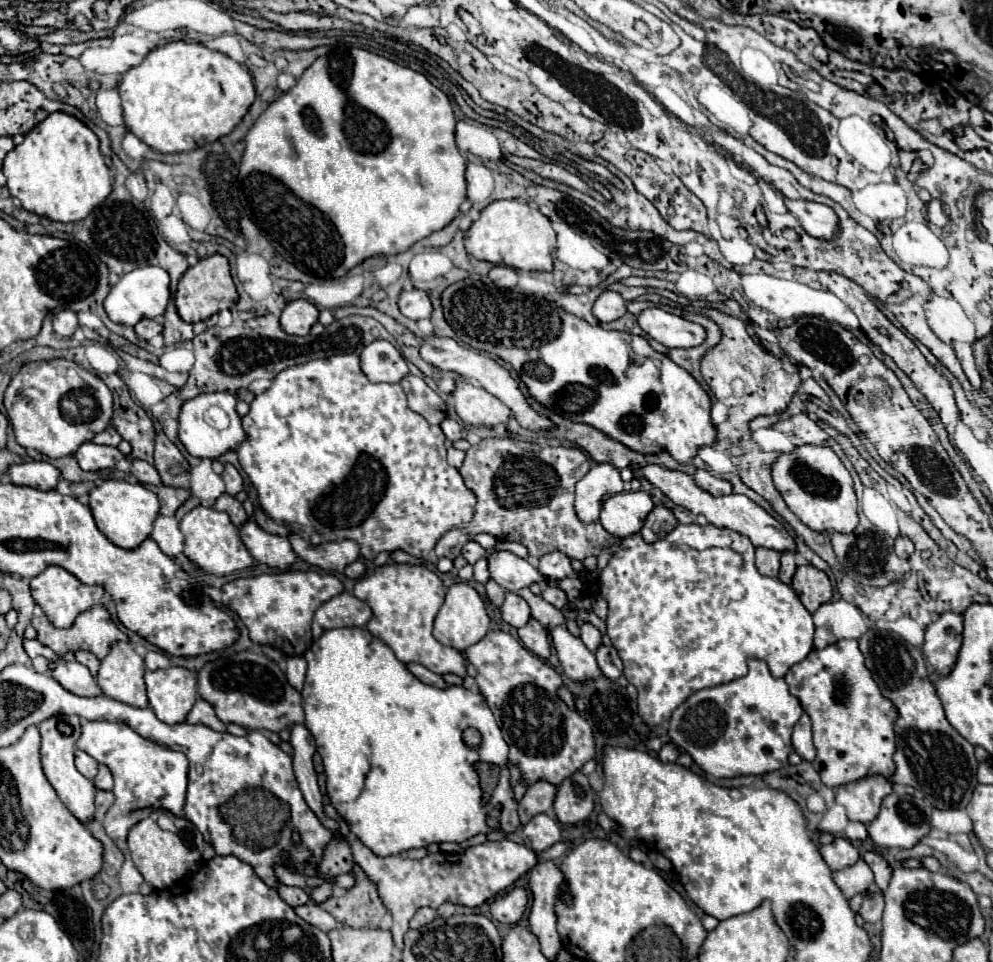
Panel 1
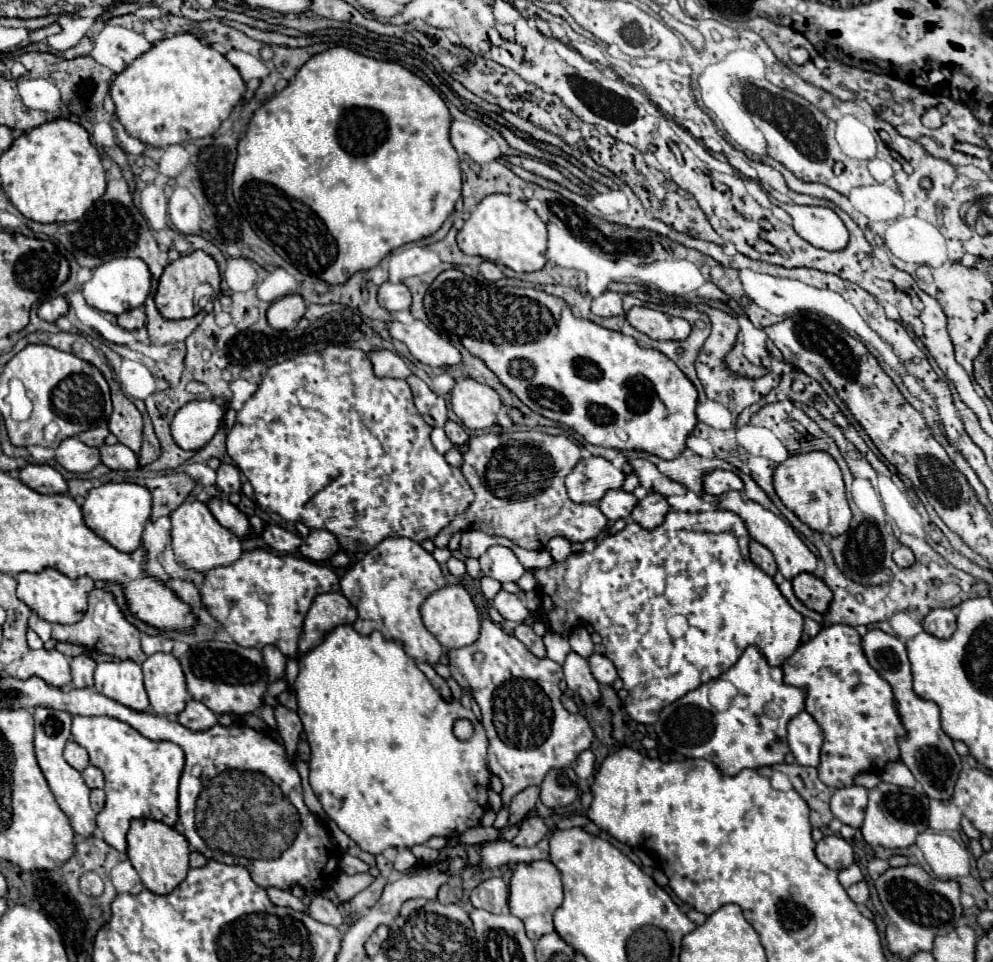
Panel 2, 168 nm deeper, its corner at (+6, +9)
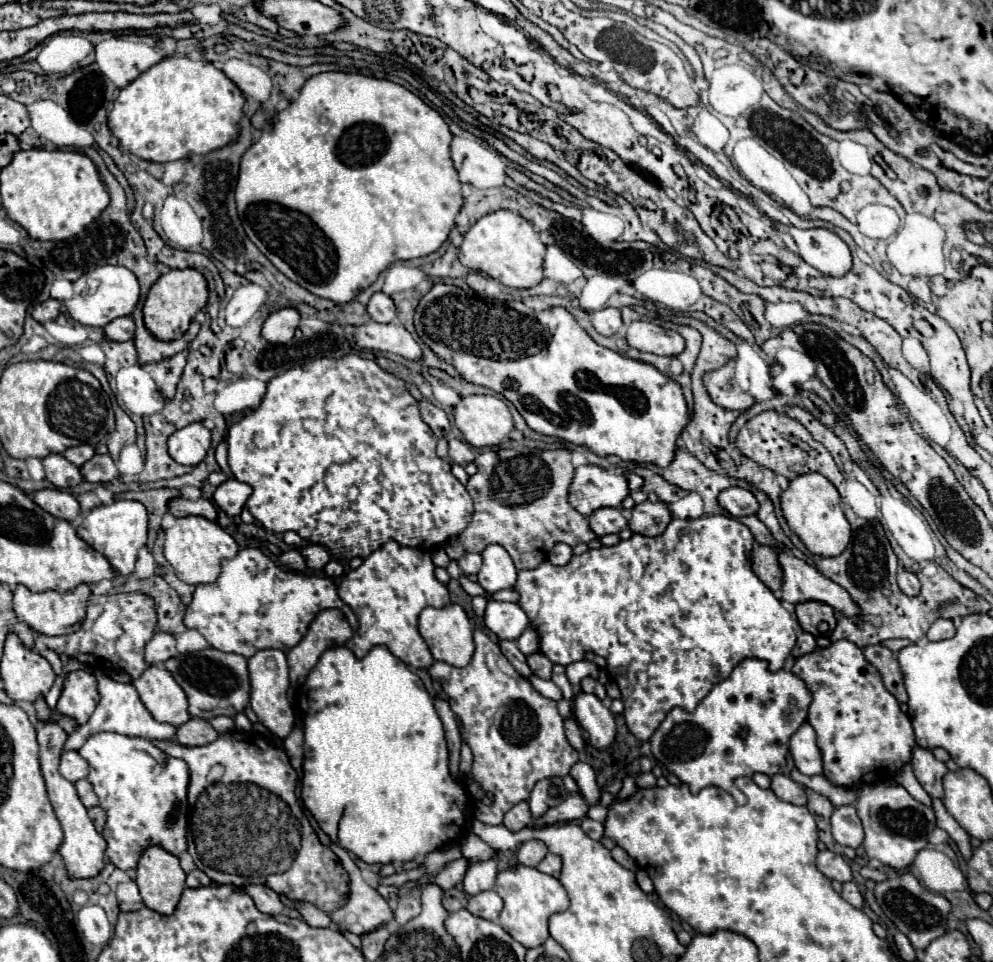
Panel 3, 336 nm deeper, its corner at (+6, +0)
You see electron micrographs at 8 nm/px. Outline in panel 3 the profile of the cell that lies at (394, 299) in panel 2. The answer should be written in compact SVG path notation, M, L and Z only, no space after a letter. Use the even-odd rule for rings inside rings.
M376 292L368 302L368 314L374 322L394 322L396 320L396 306L390 296L384 292Z

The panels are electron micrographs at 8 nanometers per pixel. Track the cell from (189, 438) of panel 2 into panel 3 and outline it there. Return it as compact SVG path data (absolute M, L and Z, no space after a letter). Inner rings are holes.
M200 422L188 424L186 428L176 430L168 438L170 456L184 466L200 464L200 460L204 460L208 450L210 450L210 430L204 428Z

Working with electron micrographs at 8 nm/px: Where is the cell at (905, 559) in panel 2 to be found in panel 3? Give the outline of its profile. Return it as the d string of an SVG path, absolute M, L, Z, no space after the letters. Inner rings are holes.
M900 570L898 574L898 586L906 596L918 596L920 594L920 582L916 578L916 574L908 572L908 570Z

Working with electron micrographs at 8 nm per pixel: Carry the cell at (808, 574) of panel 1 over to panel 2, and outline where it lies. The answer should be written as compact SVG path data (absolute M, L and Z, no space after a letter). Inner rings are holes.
M800 573L800 575L796 575L796 579L792 579L792 587L794 587L794 595L808 609L812 609L816 613L828 611L828 605L832 601L832 591L828 589L828 585L820 577Z

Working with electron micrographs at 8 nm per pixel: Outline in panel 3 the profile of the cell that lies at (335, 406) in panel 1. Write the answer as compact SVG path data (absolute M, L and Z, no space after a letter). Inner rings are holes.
M348 354L346 358L318 358L300 368L290 368L288 372L272 378L268 382L268 390L266 390L266 396L264 396L260 408L256 408L254 412L244 416L240 422L236 422L228 428L226 444L228 444L228 466L234 474L234 478L252 486L252 490L254 490L246 502L246 508L250 510L250 514L266 530L272 530L272 532L292 530L298 536L302 536L302 540L306 540L308 544L324 544L324 548L328 548L328 552L332 552L334 560L352 560L356 556L366 558L376 548L380 548L380 544L384 544L388 540L396 540L400 546L408 546L408 548L430 550L432 546L442 546L452 536L458 536L468 526L468 522L472 520L472 514L474 514L472 498L470 498L468 490L456 480L456 476L452 476L450 460L436 456L438 438L428 428L428 424L422 420L418 402L406 390L406 382L400 380L398 376L382 370L376 362L360 358L356 354Z

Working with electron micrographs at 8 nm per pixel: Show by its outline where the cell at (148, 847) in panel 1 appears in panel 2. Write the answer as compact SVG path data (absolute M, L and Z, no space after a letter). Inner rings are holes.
M134 819L130 823L128 831L128 857L134 869L138 871L142 883L152 893L166 895L170 893L178 883L184 881L184 875L188 873L188 841L182 833L178 833L174 827L168 827L166 823L160 823L156 819Z

